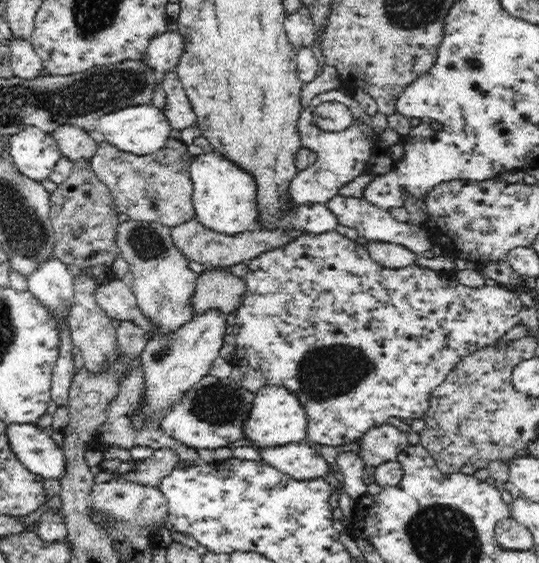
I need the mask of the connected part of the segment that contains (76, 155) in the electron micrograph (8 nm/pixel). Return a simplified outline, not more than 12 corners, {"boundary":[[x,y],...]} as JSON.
{"boundary":[[69,124],[52,137],[62,156],[89,161],[98,146],[87,131]]}

